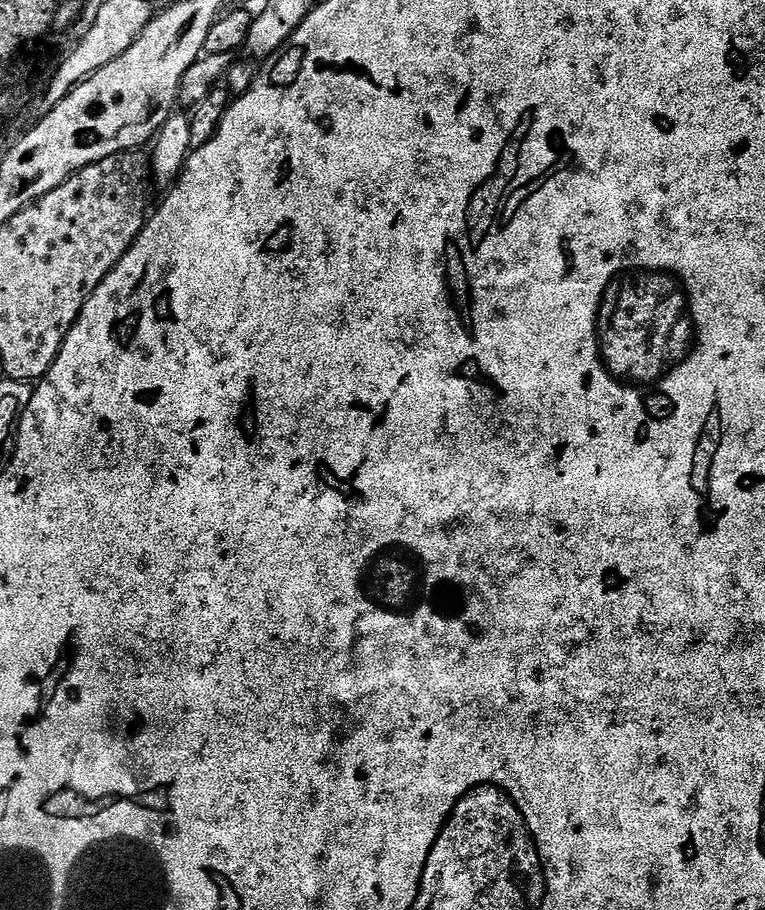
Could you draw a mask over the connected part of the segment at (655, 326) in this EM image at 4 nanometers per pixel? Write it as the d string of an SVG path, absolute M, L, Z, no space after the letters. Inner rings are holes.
M628 264L628 268L612 272L608 284L604 284L604 292L600 292L600 300L596 300L592 340L596 340L596 364L600 364L600 372L604 372L616 388L636 392L636 396L648 404L648 400L664 388L664 380L676 376L676 372L696 356L696 348L700 348L700 324L696 324L696 308L692 308L692 288L688 288L688 280L684 280L676 268L644 268L644 264Z

